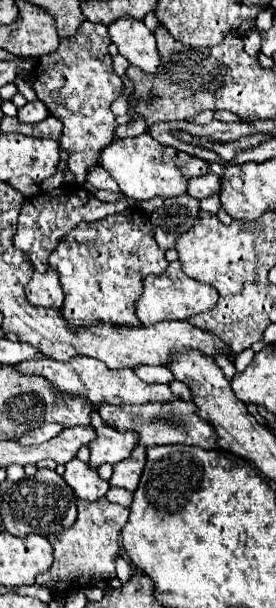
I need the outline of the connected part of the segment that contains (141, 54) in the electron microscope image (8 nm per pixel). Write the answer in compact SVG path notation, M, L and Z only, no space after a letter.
M118 19L110 27L112 43L116 43L118 53L130 61L130 65L142 69L144 73L156 73L160 57L156 51L154 33L146 29L142 21Z

